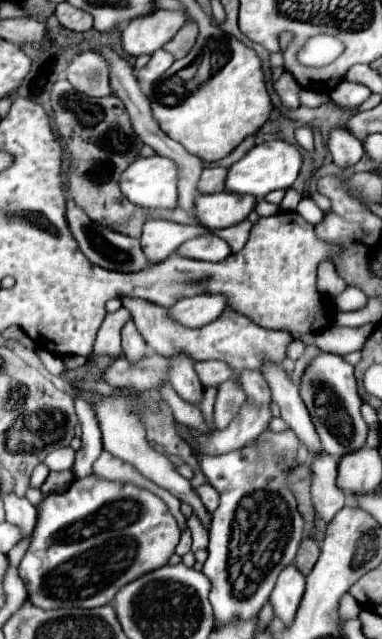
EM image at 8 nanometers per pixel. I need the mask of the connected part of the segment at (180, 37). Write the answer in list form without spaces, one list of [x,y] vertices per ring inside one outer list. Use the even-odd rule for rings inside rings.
[[[188,20],[178,32],[176,36],[164,44],[164,50],[168,50],[176,60],[184,58],[184,54],[188,54],[188,50],[192,48],[192,42],[196,42],[196,22]]]

